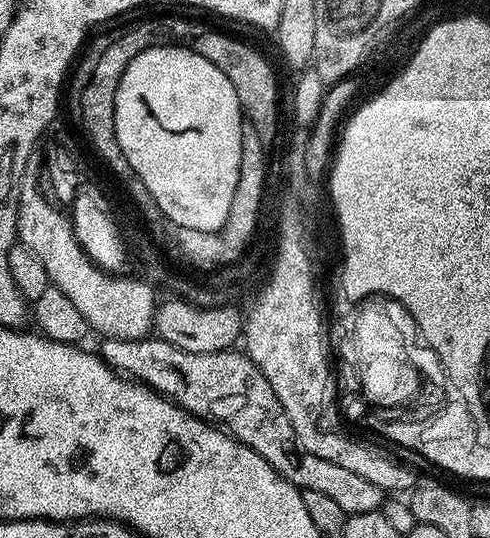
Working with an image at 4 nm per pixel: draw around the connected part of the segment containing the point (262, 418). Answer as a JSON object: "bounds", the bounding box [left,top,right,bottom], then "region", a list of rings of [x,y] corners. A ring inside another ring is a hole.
{"bounds":[98,337,386,516],"region":[[[159,337],[104,339],[101,344],[98,348],[100,358],[116,372],[171,399],[188,414],[219,425],[240,443],[254,449],[258,457],[266,460],[295,487],[326,493],[326,497],[331,497],[347,516],[383,508],[386,492],[378,489],[378,485],[341,469],[339,465],[330,465],[330,461],[322,461],[322,457],[302,453],[290,425],[290,417],[286,417],[274,389],[270,389],[270,381],[262,377],[258,365],[254,365],[243,350],[186,353],[186,349],[178,349],[178,345],[170,345]]]}

